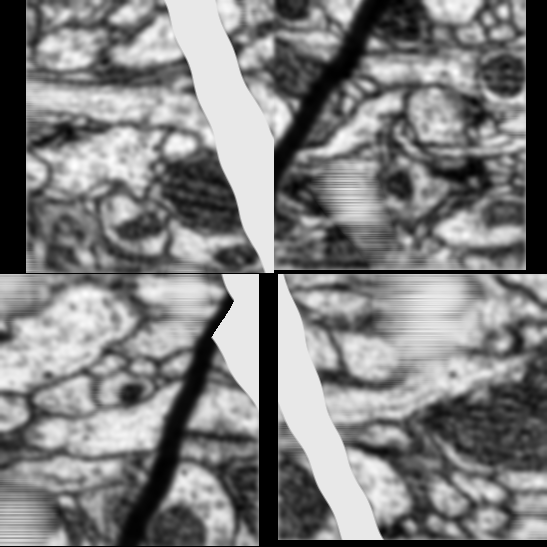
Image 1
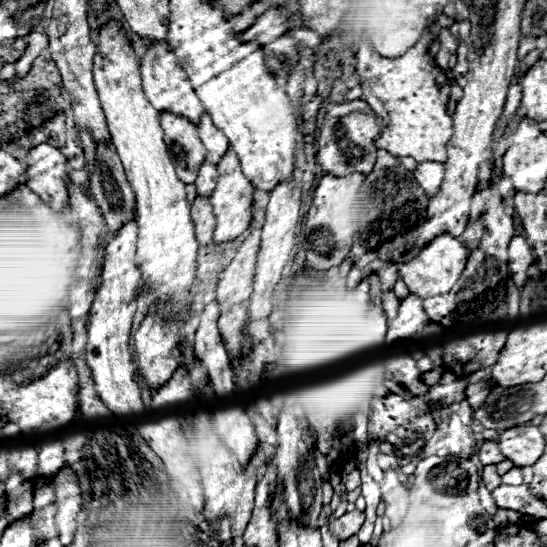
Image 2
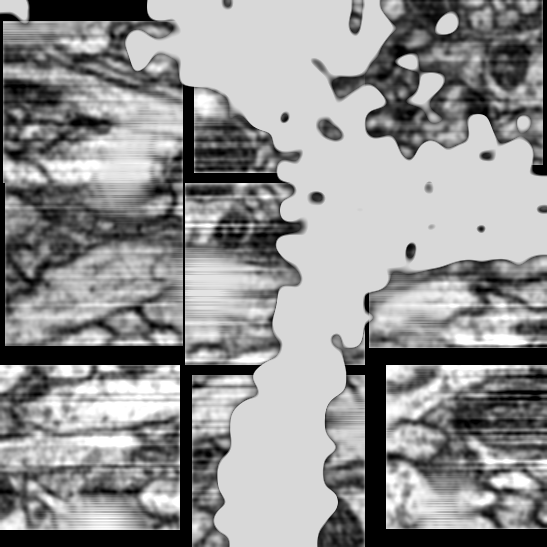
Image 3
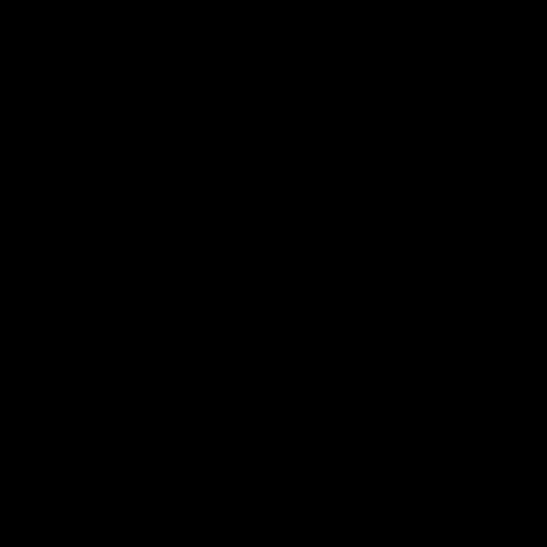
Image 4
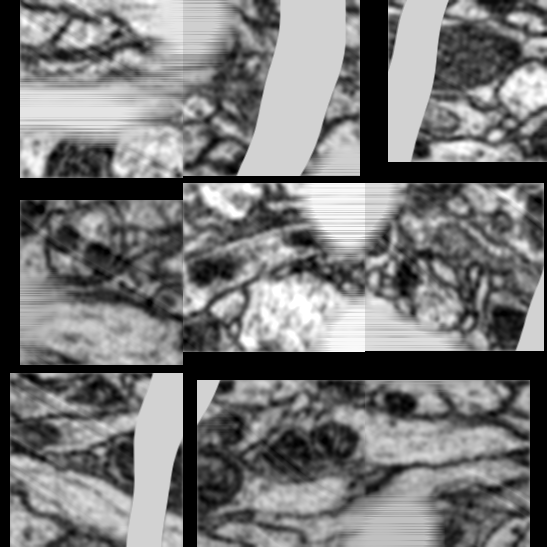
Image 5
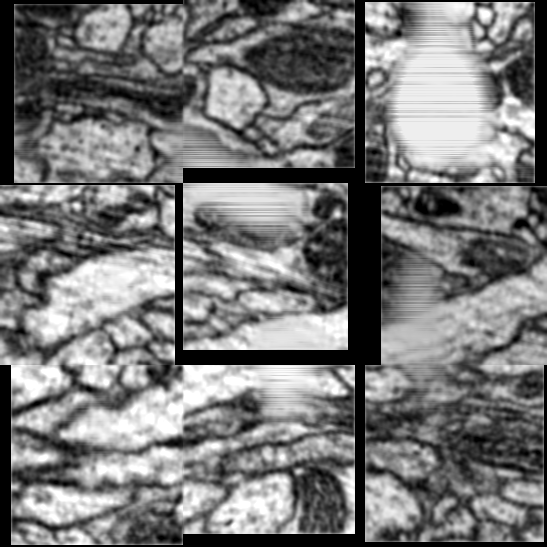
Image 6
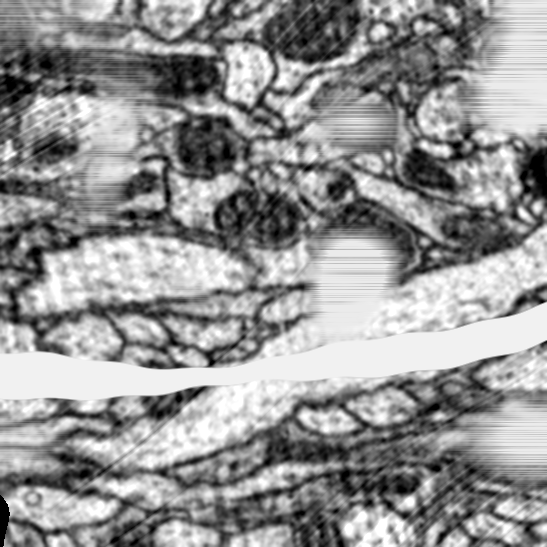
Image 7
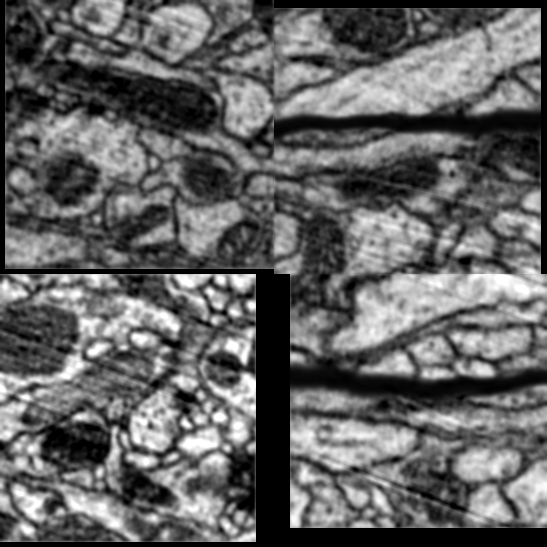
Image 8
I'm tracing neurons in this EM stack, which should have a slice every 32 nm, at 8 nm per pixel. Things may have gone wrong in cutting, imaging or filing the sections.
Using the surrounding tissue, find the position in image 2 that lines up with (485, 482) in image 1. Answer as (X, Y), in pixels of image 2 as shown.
(60, 451)

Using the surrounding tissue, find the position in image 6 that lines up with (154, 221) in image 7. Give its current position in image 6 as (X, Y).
(148, 236)

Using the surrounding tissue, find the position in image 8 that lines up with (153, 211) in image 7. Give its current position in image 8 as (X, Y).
(163, 243)

